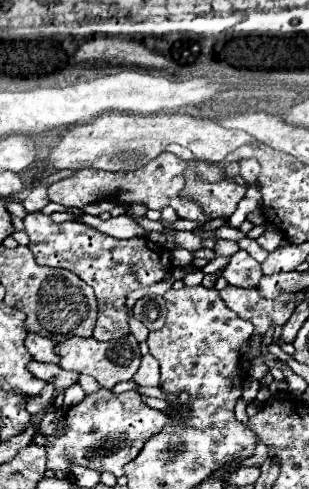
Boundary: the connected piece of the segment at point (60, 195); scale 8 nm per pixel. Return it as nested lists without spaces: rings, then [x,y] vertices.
[[[164,152],[158,158],[154,158],[152,162],[148,162],[146,166],[142,166],[142,168],[138,168],[134,172],[104,172],[104,170],[84,168],[78,174],[74,174],[72,178],[54,182],[48,188],[48,196],[50,196],[52,202],[58,202],[58,204],[68,206],[68,208],[82,208],[86,204],[100,202],[102,198],[114,200],[114,202],[122,202],[122,204],[144,202],[152,210],[162,210],[166,206],[172,206],[180,218],[188,218],[188,220],[194,220],[198,224],[206,224],[206,214],[200,210],[200,206],[180,198],[180,186],[184,186],[182,172],[184,172],[186,166],[196,166],[198,174],[204,180],[208,180],[208,182],[218,182],[218,180],[222,180],[222,174],[224,174],[224,168],[208,166],[206,162],[198,162],[198,160],[182,162],[174,154]]]

